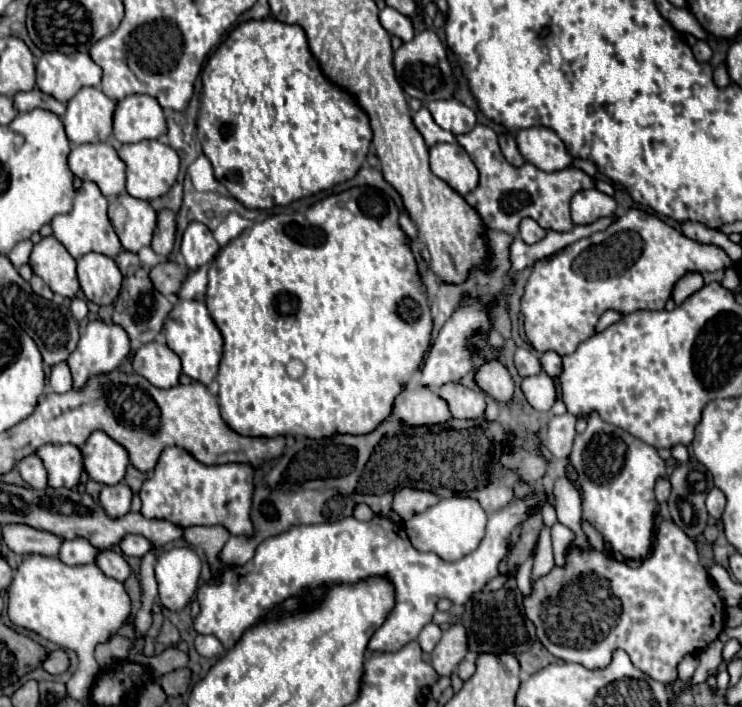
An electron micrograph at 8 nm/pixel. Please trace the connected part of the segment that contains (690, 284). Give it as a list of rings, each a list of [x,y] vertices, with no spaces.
[[[690,272],[690,274],[684,274],[676,286],[674,286],[674,292],[672,292],[672,298],[676,304],[682,304],[688,296],[692,296],[694,292],[698,292],[700,288],[704,286],[704,280],[698,272]]]

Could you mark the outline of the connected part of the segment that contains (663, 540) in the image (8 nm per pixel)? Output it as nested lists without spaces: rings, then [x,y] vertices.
[[[672,520],[660,522],[654,550],[638,568],[630,568],[626,562],[618,562],[594,546],[572,546],[564,566],[554,566],[546,576],[532,582],[532,592],[522,602],[528,620],[536,628],[536,638],[554,658],[582,664],[588,670],[600,670],[612,662],[614,650],[624,650],[638,670],[664,684],[678,680],[678,664],[686,654],[698,654],[708,648],[726,626],[724,602],[698,560],[696,544]]]

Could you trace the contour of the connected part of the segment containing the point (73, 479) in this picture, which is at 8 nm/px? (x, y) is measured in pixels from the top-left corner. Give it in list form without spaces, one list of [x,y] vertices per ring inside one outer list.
[[[46,444],[36,452],[48,472],[48,486],[74,488],[82,474],[80,450],[72,444]]]

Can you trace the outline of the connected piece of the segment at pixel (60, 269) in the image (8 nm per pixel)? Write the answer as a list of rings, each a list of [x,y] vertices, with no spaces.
[[[54,236],[42,238],[38,244],[34,244],[30,266],[34,274],[38,274],[54,294],[74,298],[80,290],[76,278],[76,260]]]

